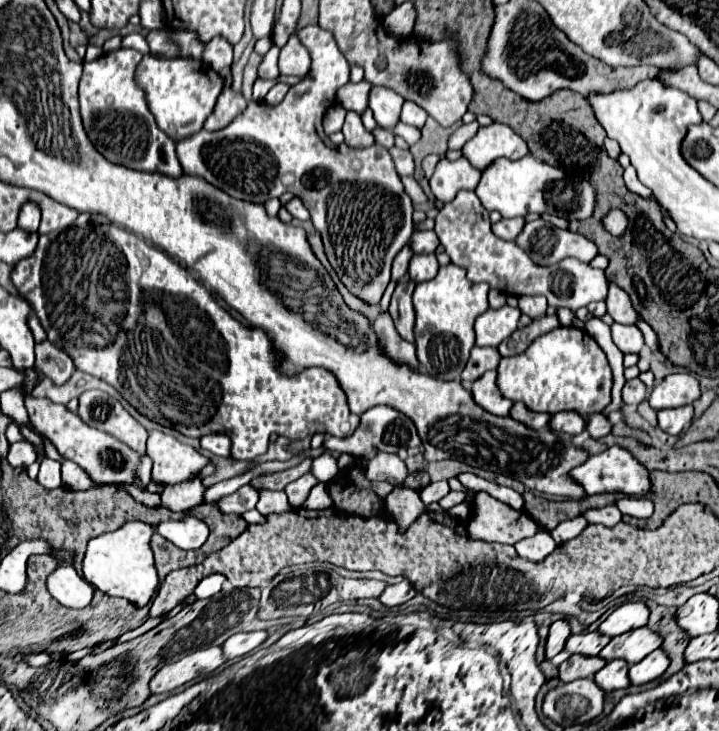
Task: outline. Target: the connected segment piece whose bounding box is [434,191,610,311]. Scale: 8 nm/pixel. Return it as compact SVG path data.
M462 191L454 197L454 201L446 203L444 209L436 215L434 233L444 245L454 265L464 267L468 271L468 279L472 283L486 281L490 287L500 291L510 291L514 295L544 295L550 307L568 307L572 311L586 307L592 301L604 301L608 295L610 281L606 279L602 269L592 269L590 265L578 259L566 259L558 265L540 267L532 263L532 259L516 245L504 239L498 239L490 229L490 213L482 207L478 195L474 191Z

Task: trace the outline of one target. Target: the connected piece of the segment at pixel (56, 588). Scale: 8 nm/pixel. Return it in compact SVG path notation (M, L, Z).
M68 551L56 553L58 567L48 577L50 595L70 609L82 609L92 601L92 585L84 581L74 569L74 555Z

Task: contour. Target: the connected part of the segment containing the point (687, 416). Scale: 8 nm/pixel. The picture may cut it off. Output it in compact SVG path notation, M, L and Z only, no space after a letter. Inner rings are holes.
M692 405L676 407L676 409L662 409L658 411L658 427L670 435L678 435L684 427L690 425L694 415Z

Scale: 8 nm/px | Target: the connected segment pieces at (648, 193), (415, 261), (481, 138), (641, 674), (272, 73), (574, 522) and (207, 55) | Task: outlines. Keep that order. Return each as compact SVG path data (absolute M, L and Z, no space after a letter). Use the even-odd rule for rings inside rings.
M633 166L624 169L624 181L626 181L626 187L630 191L634 191L634 193L645 199L653 199L652 191L638 181L638 175L636 175L636 169Z
M430 253L430 255L414 255L412 261L410 261L408 275L416 283L430 281L430 279L434 279L434 275L438 275L438 267L440 265L438 265L434 253Z
M492 123L488 127L480 127L476 137L472 137L464 145L462 153L478 171L484 171L500 157L506 157L512 161L522 159L528 153L528 145L510 127L502 123Z
M654 649L648 657L644 657L640 663L630 667L630 681L632 685L644 685L648 681L654 681L662 677L662 673L668 669L670 657L664 649Z
M272 45L270 51L264 55L262 63L258 65L260 79L276 79L278 77L278 53L280 53L280 47Z
M582 515L576 517L576 519L570 519L570 521L560 523L560 525L552 531L554 541L560 545L562 541L570 541L570 539L578 537L578 533L582 533L582 529L584 529L584 523L586 523L586 521L584 521Z
M214 37L212 41L204 45L202 59L216 71L220 71L222 67L230 67L232 65L232 45L222 37Z

